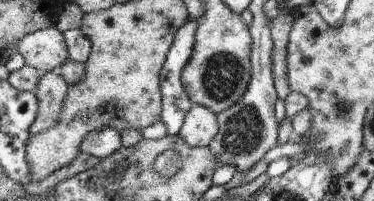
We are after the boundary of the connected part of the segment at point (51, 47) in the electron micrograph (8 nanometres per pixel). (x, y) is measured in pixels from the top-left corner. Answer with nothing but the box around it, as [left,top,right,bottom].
[19,24,68,73]

